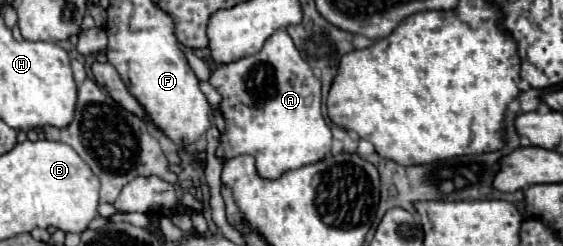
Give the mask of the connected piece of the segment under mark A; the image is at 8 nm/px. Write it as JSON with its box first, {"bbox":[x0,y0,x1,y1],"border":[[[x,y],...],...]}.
{"bbox":[208,30,332,180],"border":[[[276,30],[266,40],[264,48],[258,54],[246,56],[232,64],[216,66],[208,82],[222,96],[220,112],[226,122],[226,130],[220,132],[218,138],[218,148],[216,148],[218,158],[230,160],[232,156],[250,154],[256,160],[256,172],[260,172],[260,176],[268,180],[274,180],[276,176],[282,176],[292,168],[300,168],[304,164],[316,164],[316,160],[322,160],[326,154],[330,154],[332,132],[326,126],[320,110],[320,100],[322,100],[320,80],[314,76],[312,68],[300,56],[286,30]]]}

